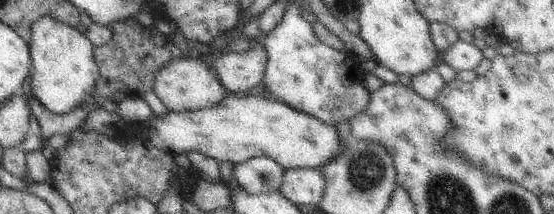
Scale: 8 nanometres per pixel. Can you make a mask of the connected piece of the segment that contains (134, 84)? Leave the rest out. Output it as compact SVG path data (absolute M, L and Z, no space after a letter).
M119 23L112 32L112 40L104 46L94 48L94 60L99 70L96 83L96 95L111 100L143 98L154 90L157 74L169 65L169 62L182 57L181 50L172 42L172 38L160 39L153 32L143 31Z

